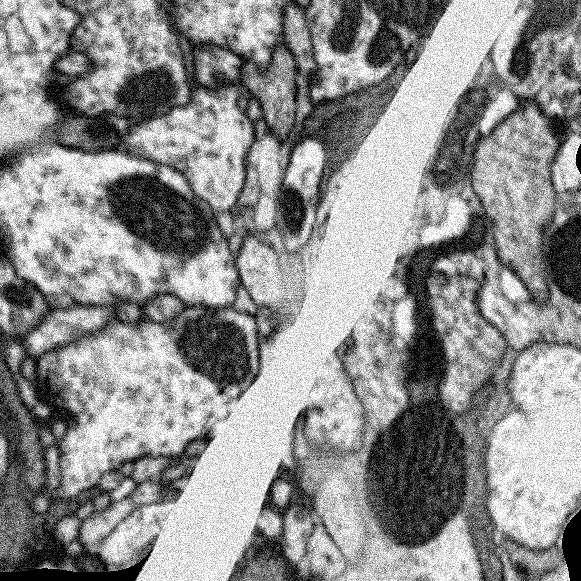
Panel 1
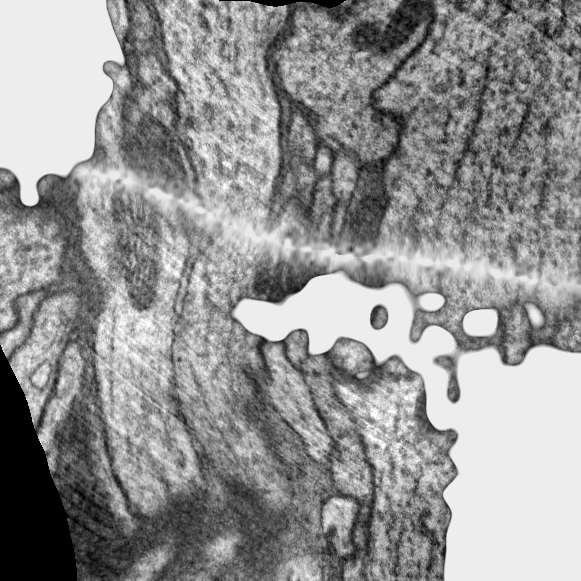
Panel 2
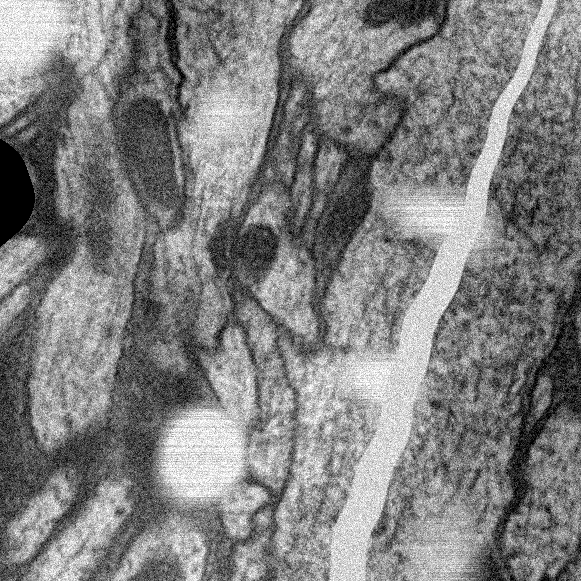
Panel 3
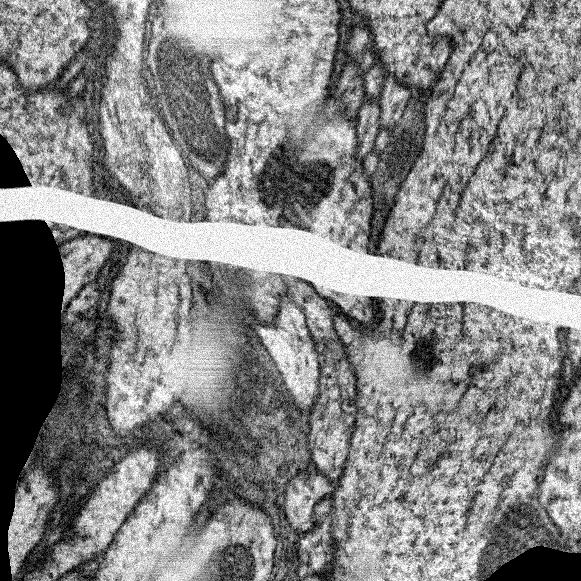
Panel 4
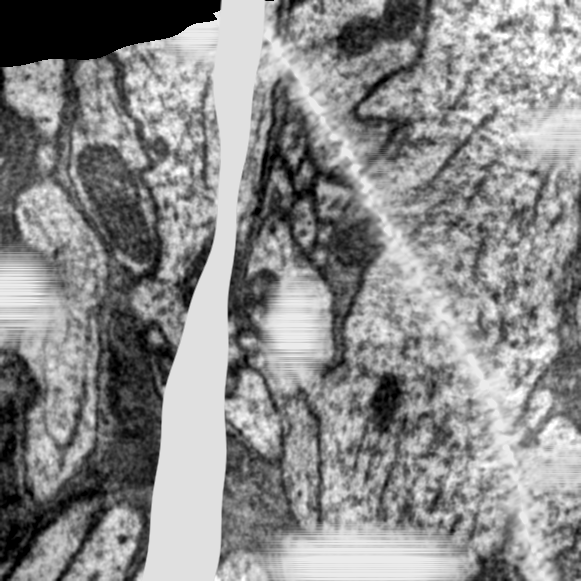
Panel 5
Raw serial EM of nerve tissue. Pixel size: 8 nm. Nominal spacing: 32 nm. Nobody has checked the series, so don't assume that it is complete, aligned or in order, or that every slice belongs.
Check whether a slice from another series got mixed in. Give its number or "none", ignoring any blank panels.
1

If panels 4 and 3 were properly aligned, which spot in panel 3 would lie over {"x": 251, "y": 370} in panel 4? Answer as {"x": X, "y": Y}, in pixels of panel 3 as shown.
{"x": 183, "y": 389}

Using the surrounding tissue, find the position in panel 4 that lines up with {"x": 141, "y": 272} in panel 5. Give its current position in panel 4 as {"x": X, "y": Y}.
{"x": 217, "y": 176}

